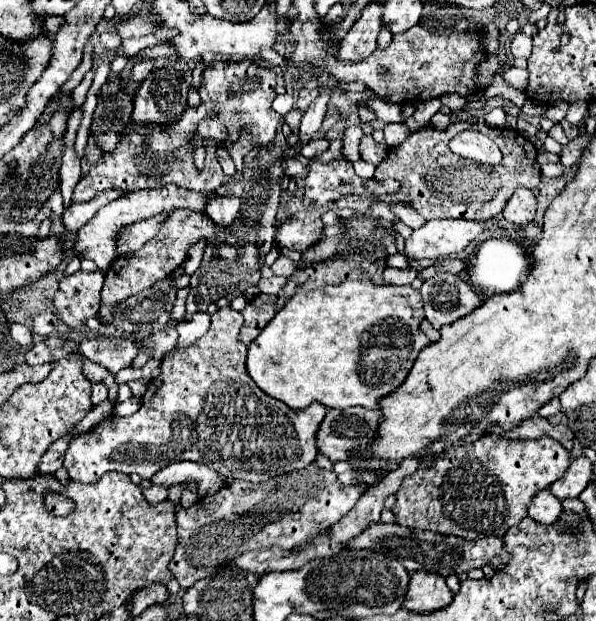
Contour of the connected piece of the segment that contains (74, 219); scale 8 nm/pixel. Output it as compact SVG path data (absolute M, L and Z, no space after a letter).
M105 191L101 195L97 195L95 199L87 201L87 203L73 203L71 207L65 209L63 213L63 227L69 231L69 233L75 233L79 231L87 221L91 221L95 217L95 213L107 205L109 201L117 199L119 197L119 191Z

